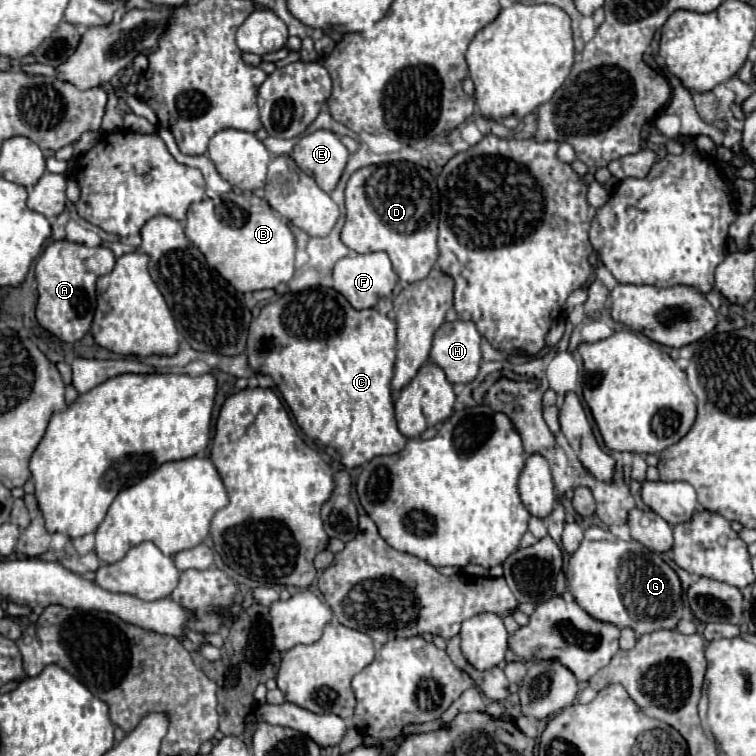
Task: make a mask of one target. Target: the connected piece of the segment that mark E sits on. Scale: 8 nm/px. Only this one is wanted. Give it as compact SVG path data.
M322 129L304 135L290 157L294 157L298 169L310 173L318 181L322 191L332 193L348 161L348 149L340 143L338 135Z

